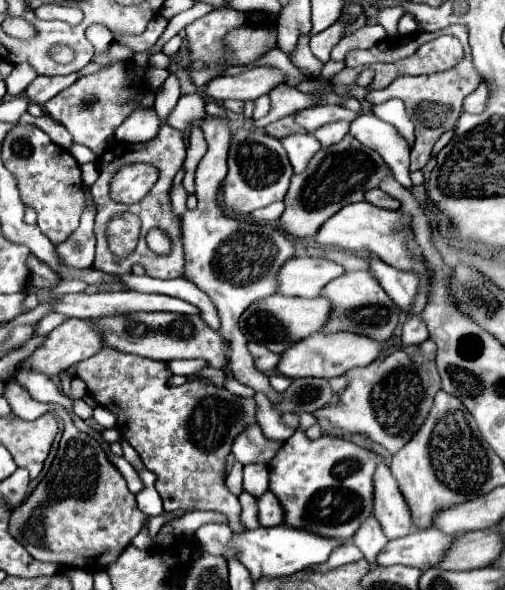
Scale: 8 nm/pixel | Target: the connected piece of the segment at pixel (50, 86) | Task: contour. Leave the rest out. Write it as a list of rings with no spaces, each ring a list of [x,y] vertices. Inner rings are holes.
[[[71,73],[67,77],[43,77],[39,75],[39,79],[35,79],[25,93],[30,102],[43,105],[49,99],[52,99],[61,89],[65,89],[67,85],[75,83],[77,75]]]

